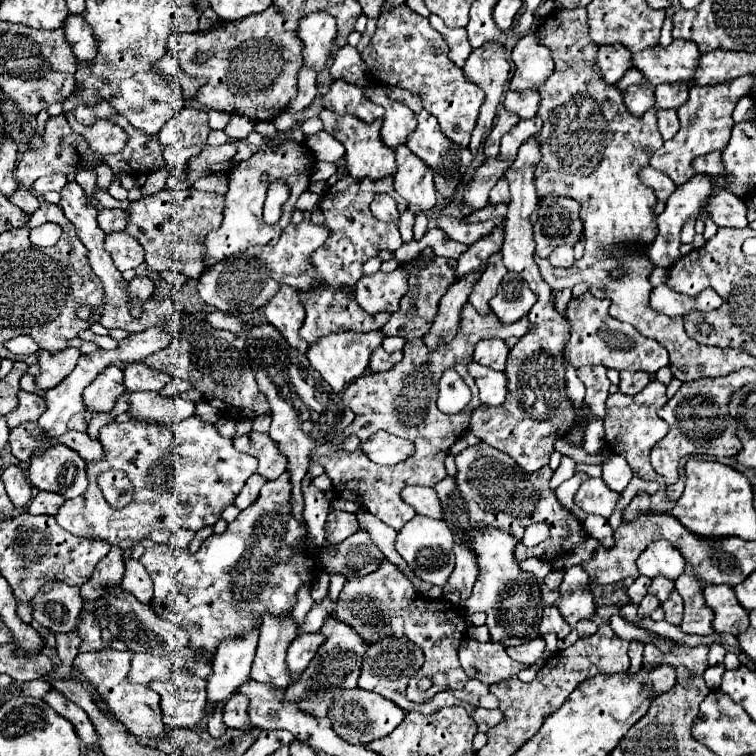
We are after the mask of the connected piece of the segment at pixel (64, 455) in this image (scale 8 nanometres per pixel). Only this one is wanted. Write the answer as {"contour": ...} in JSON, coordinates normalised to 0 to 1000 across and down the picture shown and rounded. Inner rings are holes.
{"contour":[[[73,587],[60,603],[41,606],[38,635],[49,648],[75,651],[83,659],[102,659],[115,646],[112,611],[99,595]]]}

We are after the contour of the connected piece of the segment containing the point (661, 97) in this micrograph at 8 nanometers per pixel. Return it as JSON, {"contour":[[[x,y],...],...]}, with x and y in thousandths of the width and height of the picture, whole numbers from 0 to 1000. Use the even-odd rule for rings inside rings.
{"contour":[[[874,111],[866,114],[866,140],[869,143],[898,143],[901,138],[909,135],[909,119],[911,114],[885,114]]]}

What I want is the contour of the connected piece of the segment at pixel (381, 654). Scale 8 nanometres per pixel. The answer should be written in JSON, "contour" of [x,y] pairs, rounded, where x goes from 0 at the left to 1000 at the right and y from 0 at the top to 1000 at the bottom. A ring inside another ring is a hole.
{"contour":[[[509,844],[504,849],[496,849],[493,854],[485,854],[485,862],[480,868],[478,878],[478,894],[475,894],[475,907],[488,915],[499,915],[509,921],[512,926],[522,929],[528,937],[544,942],[549,937],[546,929],[536,923],[536,910],[541,902],[541,884],[554,884],[560,881],[560,860],[546,854],[538,844]]]}

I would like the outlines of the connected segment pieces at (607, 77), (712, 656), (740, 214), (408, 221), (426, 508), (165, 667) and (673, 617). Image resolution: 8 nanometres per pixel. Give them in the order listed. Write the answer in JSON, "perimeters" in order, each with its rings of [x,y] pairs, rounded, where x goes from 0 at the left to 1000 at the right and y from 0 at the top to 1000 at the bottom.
{"perimeters":[[[[821,58],[792,61],[787,87],[795,95],[795,106],[800,106],[803,111],[813,111],[835,90],[835,69]]],[[[940,852],[940,860],[938,860],[938,881],[951,881],[956,878],[956,870],[959,870],[962,860],[954,854],[954,852]]],[[[946,246],[930,278],[954,302],[985,302],[991,296],[985,288],[988,280],[985,265],[975,262],[970,254],[959,251],[956,246]]],[[[533,280],[528,288],[528,304],[530,304],[530,312],[536,320],[546,315],[546,294],[549,294],[549,288],[541,280]]],[[[536,643],[530,648],[530,659],[546,669],[552,680],[570,683],[570,685],[586,685],[583,664],[573,646],[557,646],[557,643]]],[[[176,865],[176,881],[171,889],[171,902],[194,905],[197,899],[224,899],[231,886],[231,876],[221,868],[202,870],[197,865]]],[[[890,780],[885,786],[885,791],[874,799],[874,804],[880,807],[880,820],[898,828],[901,825],[901,817],[903,817],[903,794],[898,791],[898,786]]]]}

